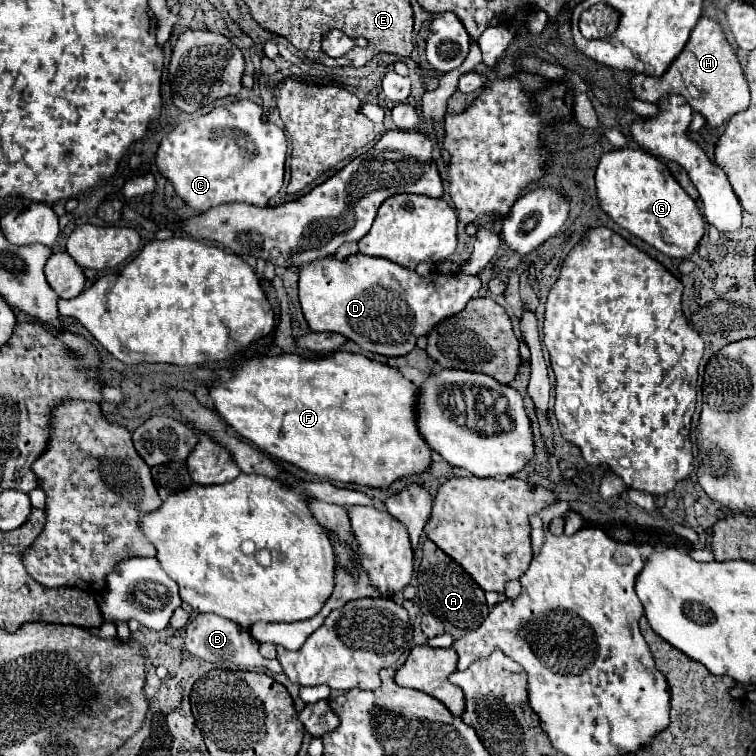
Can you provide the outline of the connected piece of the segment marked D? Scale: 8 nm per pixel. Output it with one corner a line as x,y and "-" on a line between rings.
361,253
345,261
319,259
301,267
299,273
299,301
311,331
339,333
361,349
387,357
401,357
413,351
421,335
465,309
479,291
479,277
463,273
419,277
415,271
389,259
365,257

